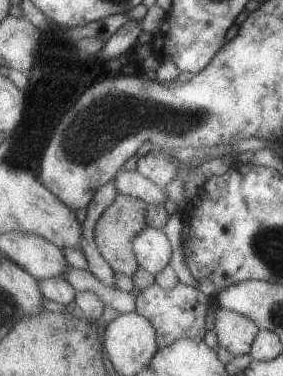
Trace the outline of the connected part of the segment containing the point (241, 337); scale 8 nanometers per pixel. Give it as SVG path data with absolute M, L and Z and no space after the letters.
M219 308L215 311L213 325L219 346L234 356L249 353L258 331L253 321L240 313Z

